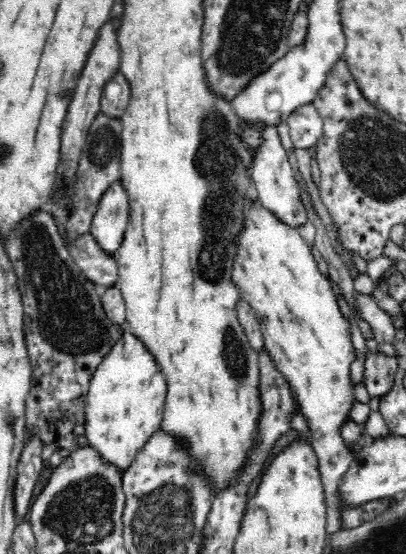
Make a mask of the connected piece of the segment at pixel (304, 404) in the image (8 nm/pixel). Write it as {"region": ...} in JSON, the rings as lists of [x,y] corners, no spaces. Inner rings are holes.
{"region":[[[257,204],[246,214],[246,230],[239,241],[239,252],[232,268],[234,283],[240,287],[241,298],[254,309],[265,342],[265,351],[274,363],[275,369],[286,379],[287,386],[295,398],[296,412],[304,415],[308,424],[311,445],[319,460],[319,471],[325,486],[328,520],[327,533],[341,529],[341,516],[337,502],[337,486],[348,470],[353,453],[345,447],[342,428],[350,420],[354,396],[354,382],[350,374],[350,364],[354,362],[356,350],[352,344],[352,324],[338,305],[338,295],[332,291],[327,275],[318,271],[312,250],[300,237],[297,229],[290,228],[268,210]]]}

